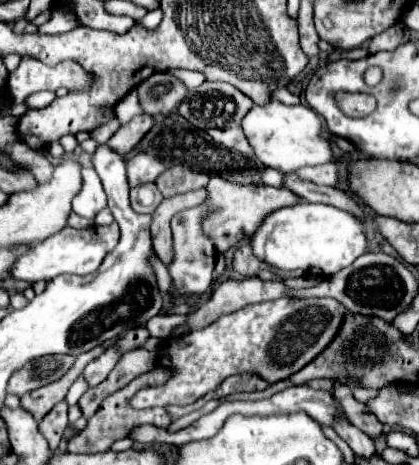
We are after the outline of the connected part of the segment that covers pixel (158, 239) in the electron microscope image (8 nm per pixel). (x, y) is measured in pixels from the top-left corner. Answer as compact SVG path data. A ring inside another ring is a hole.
M198 189L186 195L176 195L170 199L164 199L156 211L152 213L152 245L162 263L166 265L172 257L172 233L170 233L170 219L180 213L182 209L196 207L206 199L206 189Z

